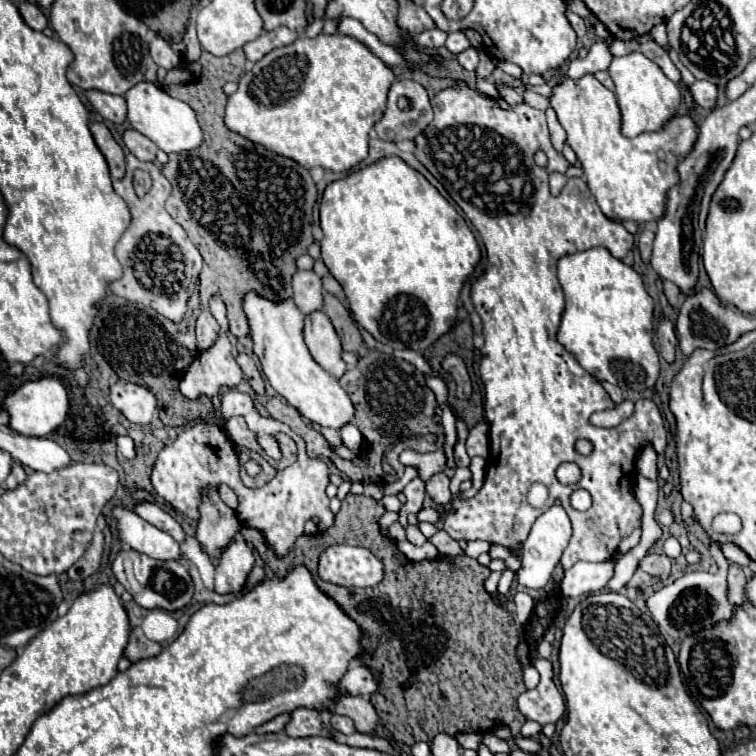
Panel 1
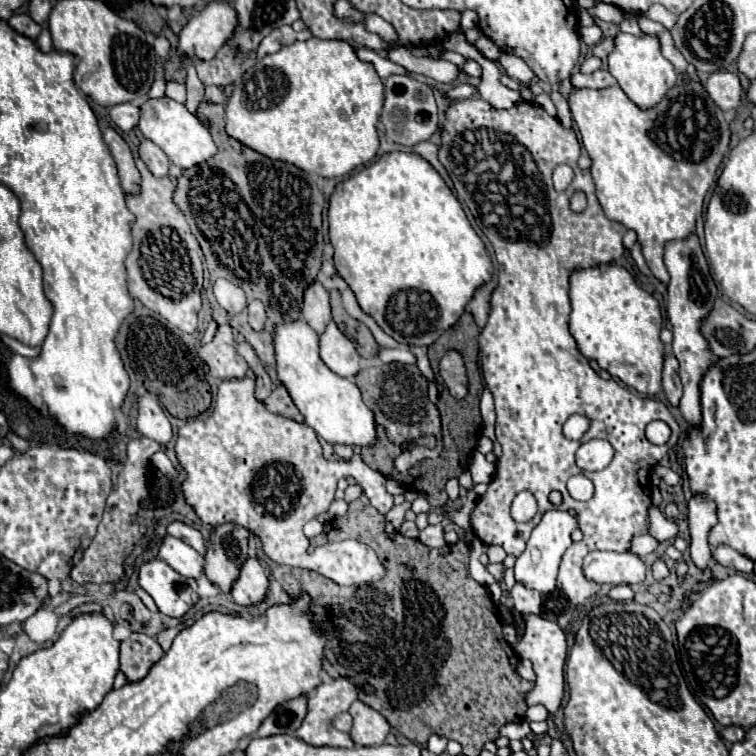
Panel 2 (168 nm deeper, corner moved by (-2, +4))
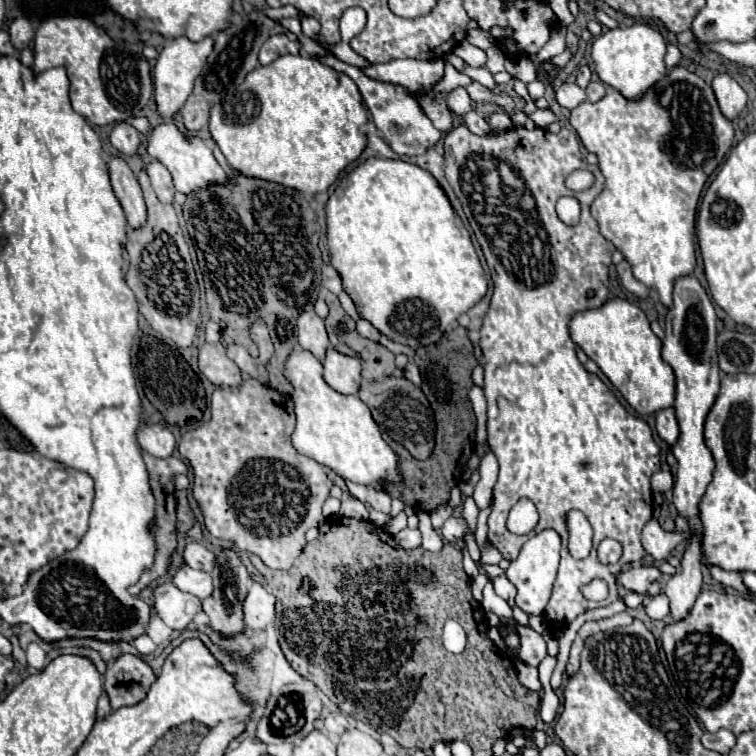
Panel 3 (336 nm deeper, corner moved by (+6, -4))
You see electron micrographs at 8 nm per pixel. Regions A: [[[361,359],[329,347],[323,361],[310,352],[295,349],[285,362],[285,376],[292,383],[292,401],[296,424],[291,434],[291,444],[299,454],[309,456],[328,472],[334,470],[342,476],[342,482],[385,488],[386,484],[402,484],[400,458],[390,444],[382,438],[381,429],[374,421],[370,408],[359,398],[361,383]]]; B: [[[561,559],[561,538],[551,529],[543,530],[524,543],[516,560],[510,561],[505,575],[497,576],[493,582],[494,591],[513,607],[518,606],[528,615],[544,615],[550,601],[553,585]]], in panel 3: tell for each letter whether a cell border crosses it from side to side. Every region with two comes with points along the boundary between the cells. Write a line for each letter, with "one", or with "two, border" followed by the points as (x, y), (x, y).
A: two, border (321, 361), (323, 379), (331, 387), (343, 394), (357, 395)
B: two, border (505, 575), (515, 588), (515, 604)

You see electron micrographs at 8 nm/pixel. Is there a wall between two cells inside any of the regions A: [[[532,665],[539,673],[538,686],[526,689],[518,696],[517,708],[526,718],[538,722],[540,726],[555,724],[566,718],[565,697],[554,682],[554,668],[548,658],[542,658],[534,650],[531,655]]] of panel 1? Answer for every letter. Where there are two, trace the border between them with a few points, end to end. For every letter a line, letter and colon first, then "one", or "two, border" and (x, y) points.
A: one

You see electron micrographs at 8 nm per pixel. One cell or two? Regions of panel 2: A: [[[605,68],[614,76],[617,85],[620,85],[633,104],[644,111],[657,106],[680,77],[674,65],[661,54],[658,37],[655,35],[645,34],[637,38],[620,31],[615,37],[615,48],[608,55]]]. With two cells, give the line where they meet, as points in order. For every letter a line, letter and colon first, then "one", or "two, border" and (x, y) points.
A: one

